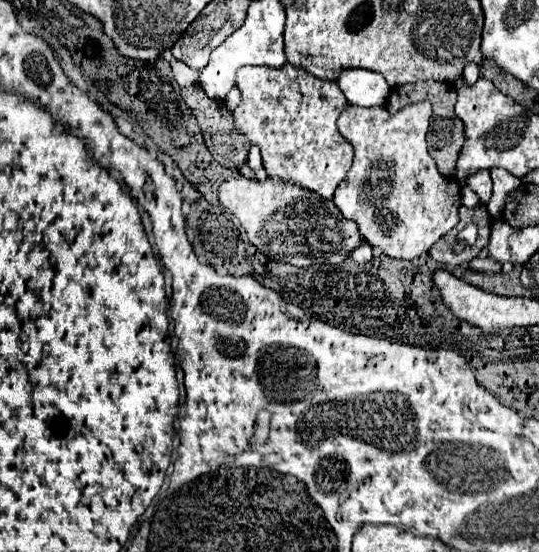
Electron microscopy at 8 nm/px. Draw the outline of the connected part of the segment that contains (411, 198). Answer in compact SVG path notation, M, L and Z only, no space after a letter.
M417 102L397 112L395 116L391 116L385 106L361 108L351 104L343 108L343 114L337 120L337 130L353 146L355 158L345 180L337 186L333 202L337 204L337 208L345 218L351 218L359 224L361 236L373 248L383 250L391 258L413 260L427 254L429 248L437 240L441 240L447 232L451 232L459 222L461 186L453 176L441 176L435 160L429 156L425 140L429 118L431 118L431 104Z

